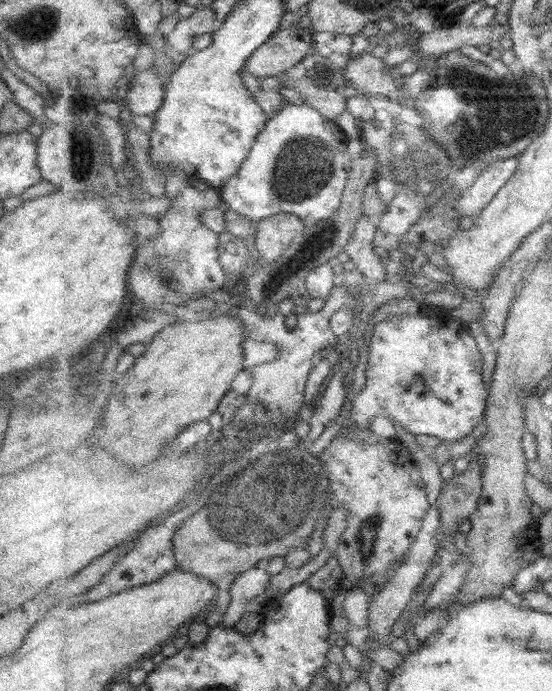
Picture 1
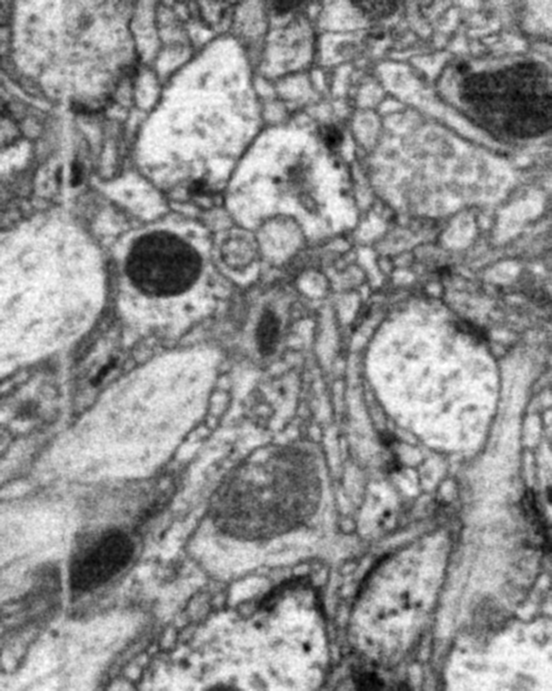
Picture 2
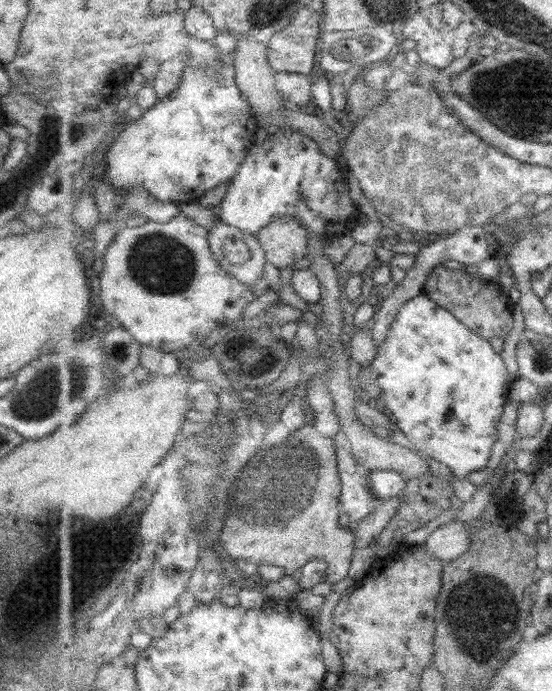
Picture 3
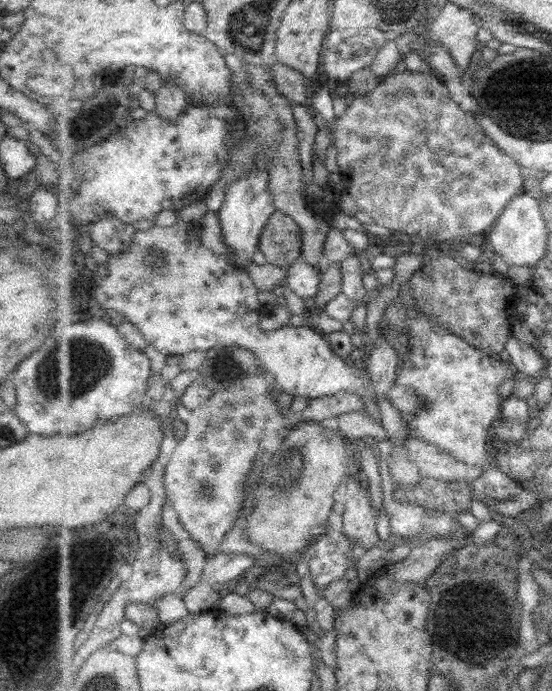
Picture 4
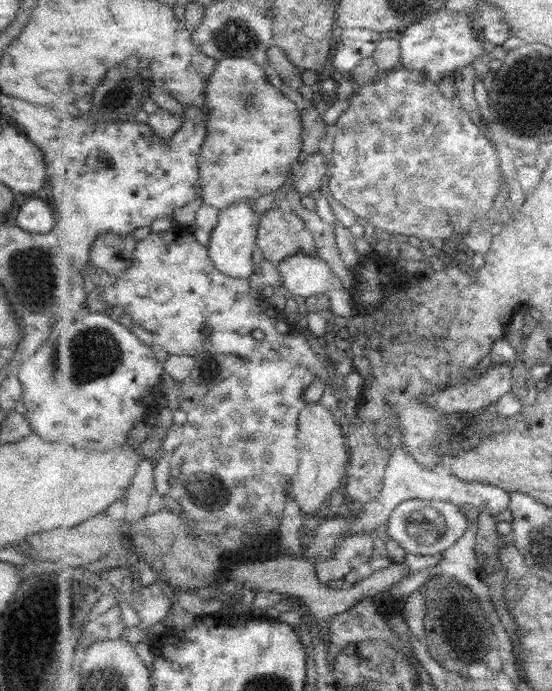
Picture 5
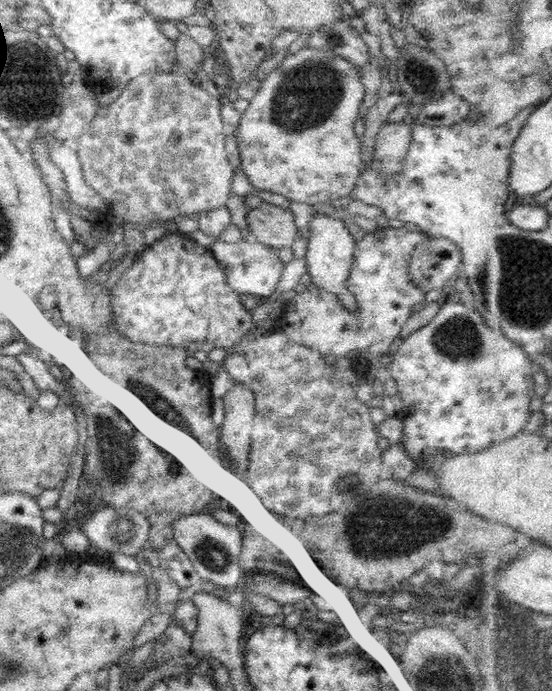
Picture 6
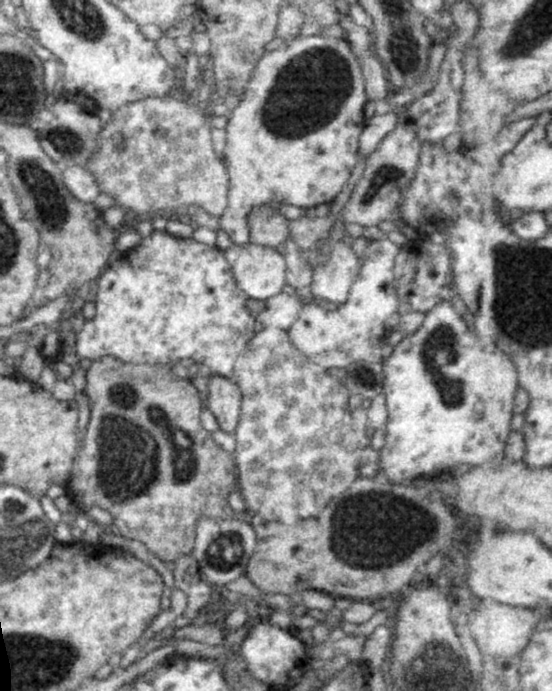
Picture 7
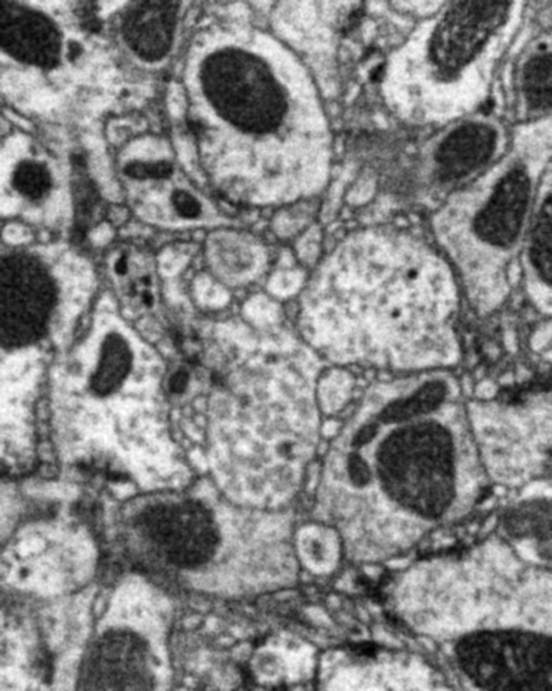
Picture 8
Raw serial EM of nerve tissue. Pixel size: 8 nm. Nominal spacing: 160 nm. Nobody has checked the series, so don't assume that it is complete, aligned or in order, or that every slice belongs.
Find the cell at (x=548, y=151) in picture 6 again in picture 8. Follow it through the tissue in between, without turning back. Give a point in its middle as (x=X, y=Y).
(x=13, y=177)

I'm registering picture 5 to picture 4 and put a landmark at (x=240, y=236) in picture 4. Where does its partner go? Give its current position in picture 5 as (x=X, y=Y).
(x=240, y=236)

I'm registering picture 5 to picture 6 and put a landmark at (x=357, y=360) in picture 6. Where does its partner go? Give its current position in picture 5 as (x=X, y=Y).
(x=200, y=366)

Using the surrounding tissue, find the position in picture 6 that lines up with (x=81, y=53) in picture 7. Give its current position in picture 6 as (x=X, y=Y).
(x=90, y=44)

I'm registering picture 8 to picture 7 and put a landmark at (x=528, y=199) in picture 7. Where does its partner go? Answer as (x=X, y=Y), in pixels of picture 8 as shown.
(x=23, y=199)

